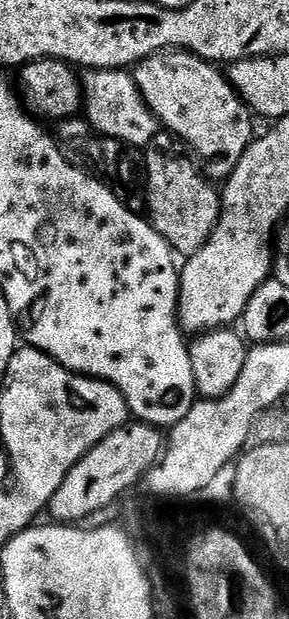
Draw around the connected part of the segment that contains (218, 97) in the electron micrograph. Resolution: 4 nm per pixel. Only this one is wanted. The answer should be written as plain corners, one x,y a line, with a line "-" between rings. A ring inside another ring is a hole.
169,50
157,52
155,56
148,56
145,60
141,60
135,65
134,75
142,98
150,106
150,110
161,125
167,131
169,128
178,139
185,140
198,155
205,156
208,160
216,160
219,156
225,156
229,162
242,158
242,154
254,139
254,131
252,132
254,113
232,89
232,83
217,65
200,56
195,56
193,52

